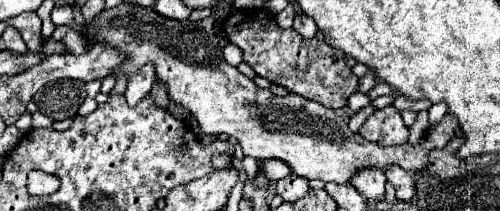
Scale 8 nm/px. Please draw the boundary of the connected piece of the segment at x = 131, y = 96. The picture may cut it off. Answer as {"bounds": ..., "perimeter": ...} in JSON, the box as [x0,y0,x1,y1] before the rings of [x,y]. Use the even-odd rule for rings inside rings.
{"bounds":[125,68,155,106],"perimeter":[[[143,68],[143,72],[137,72],[137,74],[129,80],[127,90],[125,90],[125,100],[127,100],[127,104],[135,106],[141,98],[145,98],[145,96],[149,94],[153,82],[155,82],[155,74],[151,72],[151,68]]]}

